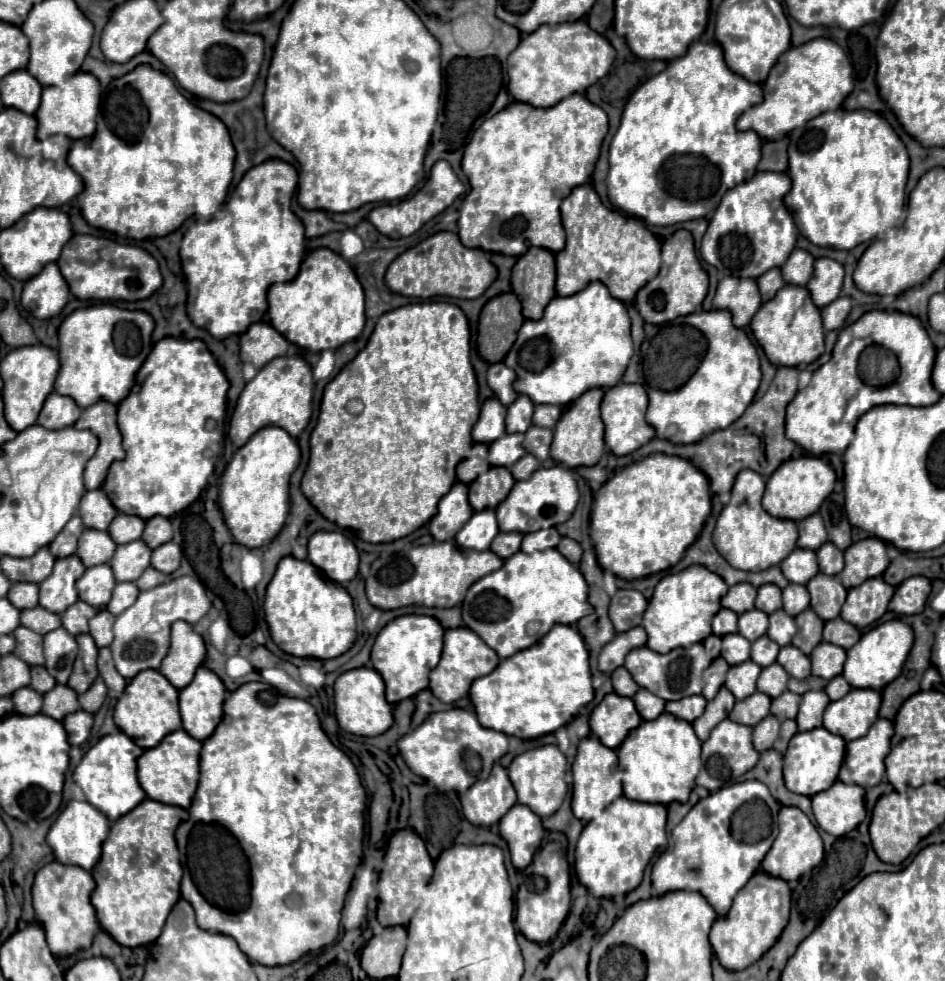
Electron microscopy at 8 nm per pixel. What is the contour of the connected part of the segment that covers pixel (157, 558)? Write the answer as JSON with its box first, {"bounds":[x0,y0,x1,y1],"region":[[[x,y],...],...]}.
{"bounds":[152,542,182,574],"region":[[[168,542],[168,546],[160,546],[160,550],[152,550],[152,568],[172,574],[178,570],[182,558],[182,548],[176,542]]]}

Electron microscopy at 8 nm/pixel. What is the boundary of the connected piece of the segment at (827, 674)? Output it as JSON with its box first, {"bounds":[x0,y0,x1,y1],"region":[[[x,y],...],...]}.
{"bounds":[810,642,846,680],"region":[[[820,642],[820,646],[816,646],[816,650],[810,654],[810,660],[812,660],[812,674],[830,680],[842,674],[846,650],[840,650],[840,646],[832,646],[828,642]]]}

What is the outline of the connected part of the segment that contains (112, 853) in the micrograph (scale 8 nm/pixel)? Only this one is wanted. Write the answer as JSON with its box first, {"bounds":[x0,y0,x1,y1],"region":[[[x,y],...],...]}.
{"bounds":[92,798,188,948],"region":[[[146,798],[136,810],[130,810],[112,824],[102,858],[92,870],[96,880],[92,904],[100,926],[120,942],[120,946],[138,948],[156,942],[172,906],[180,900],[182,866],[174,832],[186,818],[188,812],[180,810],[180,806]]]}

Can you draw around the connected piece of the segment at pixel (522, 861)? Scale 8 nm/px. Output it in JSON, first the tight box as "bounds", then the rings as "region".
{"bounds":[500,806,544,868],"region":[[[512,806],[512,810],[500,820],[500,836],[508,842],[510,858],[516,868],[526,868],[532,862],[534,852],[544,838],[544,826],[538,814],[528,806]]]}

